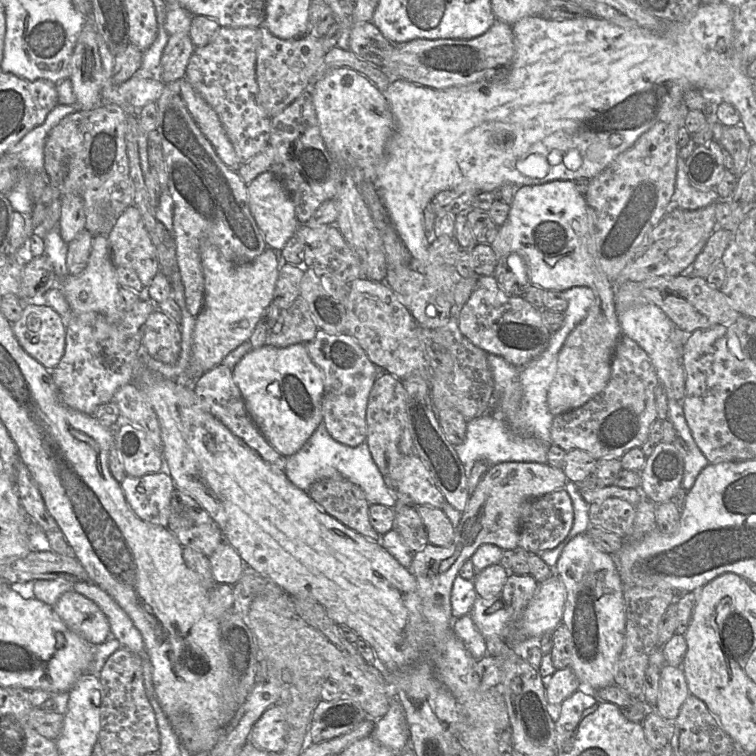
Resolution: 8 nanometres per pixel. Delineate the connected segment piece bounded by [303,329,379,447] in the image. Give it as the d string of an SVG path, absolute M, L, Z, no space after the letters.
M318 329L314 339L303 344L311 360L324 375L321 409L322 421L327 431L335 441L350 447L366 442L366 410L369 394L378 378L378 367L371 362L357 340L349 334L332 334Z

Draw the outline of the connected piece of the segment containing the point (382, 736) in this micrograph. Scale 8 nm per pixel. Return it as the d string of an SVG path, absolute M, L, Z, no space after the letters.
M394 697L388 712L374 723L371 736L379 743L400 754L409 742L409 729L401 702Z

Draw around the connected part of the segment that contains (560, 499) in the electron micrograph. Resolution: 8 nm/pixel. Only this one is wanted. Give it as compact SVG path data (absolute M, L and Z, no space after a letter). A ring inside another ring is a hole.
M560 489L527 501L521 511L518 548L538 555L555 549L569 534L574 521L574 511L570 496Z

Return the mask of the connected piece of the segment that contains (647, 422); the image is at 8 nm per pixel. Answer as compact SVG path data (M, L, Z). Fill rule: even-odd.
M621 335L611 360L611 375L605 388L581 407L555 416L550 429L550 444L564 451L582 450L594 459L620 459L632 448L640 448L647 440L652 423L657 419L655 388L659 379L648 354L631 338Z

